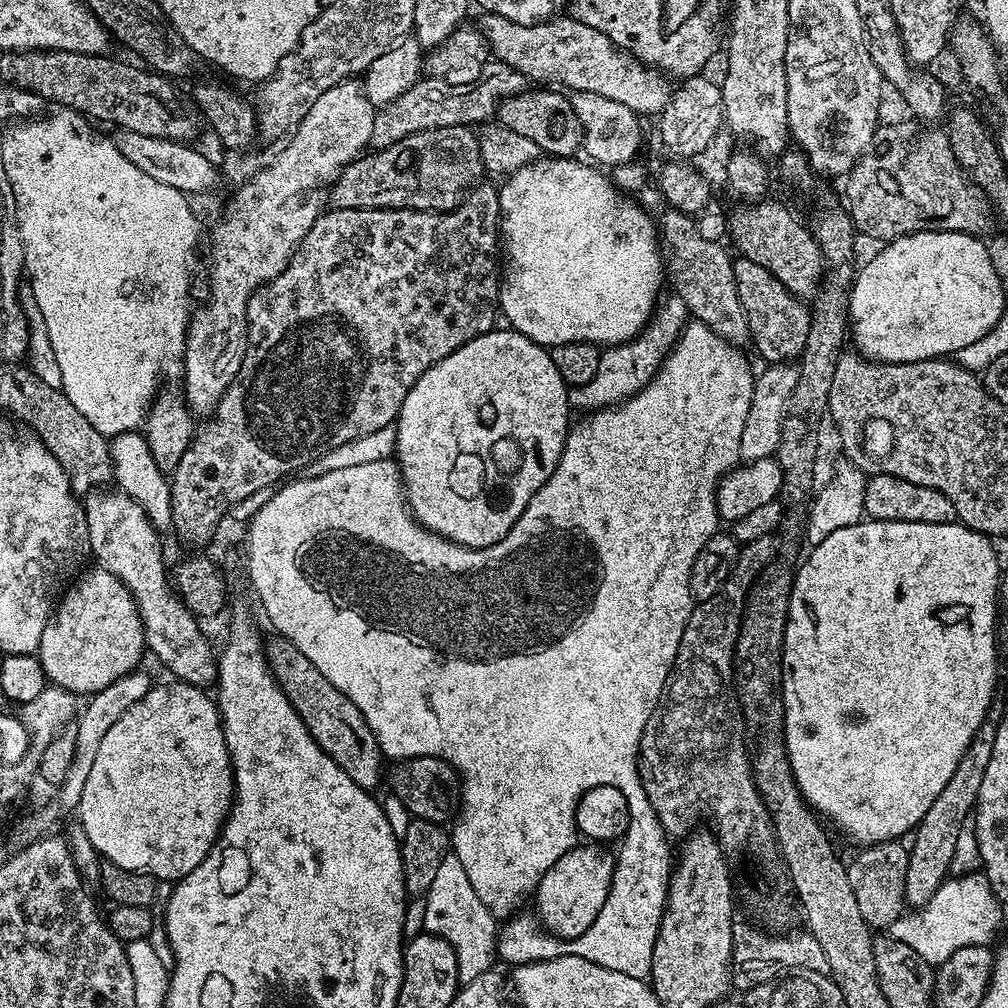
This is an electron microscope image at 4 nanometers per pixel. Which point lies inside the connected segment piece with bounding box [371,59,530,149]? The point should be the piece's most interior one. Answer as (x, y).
(429, 104)

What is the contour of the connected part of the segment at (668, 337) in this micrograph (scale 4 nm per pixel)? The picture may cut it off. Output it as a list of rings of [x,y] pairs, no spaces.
[[[679,302],[668,304],[659,313],[660,325],[645,327],[644,331],[635,340],[615,346],[608,346],[600,353],[598,362],[598,374],[590,378],[584,386],[568,389],[568,402],[573,409],[577,408],[577,413],[587,414],[595,412],[598,408],[611,408],[614,404],[620,404],[624,400],[629,400],[635,392],[640,392],[654,373],[663,364],[664,359],[672,350],[672,345],[676,343],[681,332],[684,330],[686,317],[689,315],[688,307]]]

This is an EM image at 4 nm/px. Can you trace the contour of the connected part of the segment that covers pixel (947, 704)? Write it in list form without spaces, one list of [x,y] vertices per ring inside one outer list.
[[[865,518],[854,526],[834,530],[834,534],[822,538],[822,542],[811,545],[810,551],[812,553],[805,558],[804,565],[795,569],[792,578],[792,593],[788,603],[788,621],[784,631],[784,654],[782,657],[784,745],[788,751],[788,761],[796,779],[796,785],[801,796],[807,800],[809,808],[815,810],[821,817],[829,816],[850,839],[857,840],[857,845],[881,844],[887,840],[900,840],[904,838],[904,835],[907,837],[920,823],[921,818],[926,814],[926,810],[930,810],[934,798],[938,798],[938,794],[945,788],[946,782],[950,782],[951,776],[954,775],[954,766],[958,766],[958,761],[962,758],[962,754],[966,754],[974,734],[978,734],[982,722],[988,719],[988,710],[994,704],[992,695],[996,692],[996,612],[998,613],[1000,577],[1002,575],[1000,560],[996,557],[996,548],[992,544],[995,544],[993,537],[984,536],[981,532],[976,532],[973,528],[967,528],[965,524],[959,522],[955,524],[927,524],[926,522],[890,522],[889,520]]]

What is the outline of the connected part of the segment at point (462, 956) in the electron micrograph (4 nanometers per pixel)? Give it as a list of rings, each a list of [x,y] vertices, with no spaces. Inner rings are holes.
[[[449,854],[446,858],[442,858],[438,871],[434,873],[434,882],[430,882],[428,891],[422,897],[422,903],[424,903],[423,931],[446,938],[446,942],[454,946],[461,985],[474,982],[478,974],[493,971],[492,960],[497,959],[498,920],[490,914],[486,906],[482,906],[482,898],[474,894],[474,886],[470,886],[470,877],[467,876],[462,862],[458,862],[456,855]]]

